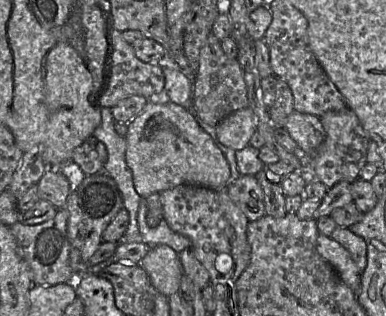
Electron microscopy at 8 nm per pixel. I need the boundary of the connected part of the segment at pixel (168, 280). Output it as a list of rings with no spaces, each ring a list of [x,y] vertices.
[[[166,245],[151,246],[140,261],[157,292],[169,297],[180,291],[183,270],[180,256]]]

